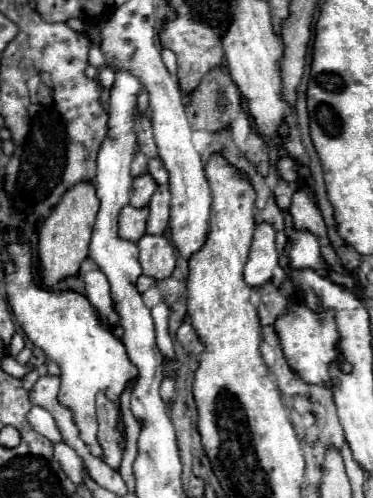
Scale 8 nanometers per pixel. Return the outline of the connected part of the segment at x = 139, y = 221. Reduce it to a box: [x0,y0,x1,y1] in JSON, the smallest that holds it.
[119,206,149,242]

